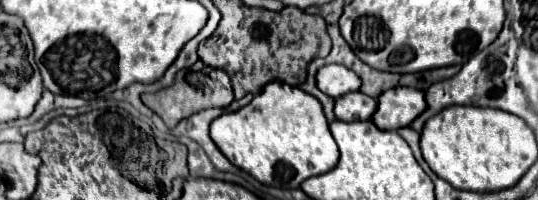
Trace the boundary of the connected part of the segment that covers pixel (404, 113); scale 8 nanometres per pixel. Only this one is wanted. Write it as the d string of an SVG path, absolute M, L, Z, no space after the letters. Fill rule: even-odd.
M392 88L384 92L380 98L380 108L376 110L376 116L372 116L374 124L384 130L398 130L404 126L410 126L426 108L424 92L416 88Z

